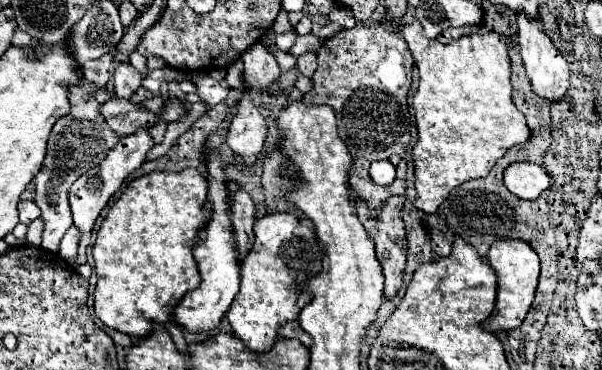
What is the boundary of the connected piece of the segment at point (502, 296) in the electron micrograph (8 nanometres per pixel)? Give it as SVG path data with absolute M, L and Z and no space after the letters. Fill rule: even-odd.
M498 240L490 246L488 264L494 268L494 272L498 276L498 294L496 294L494 312L490 314L490 318L486 322L480 324L480 328L486 332L514 330L524 322L524 318L534 302L534 292L536 292L538 274L540 274L538 254L524 240Z

